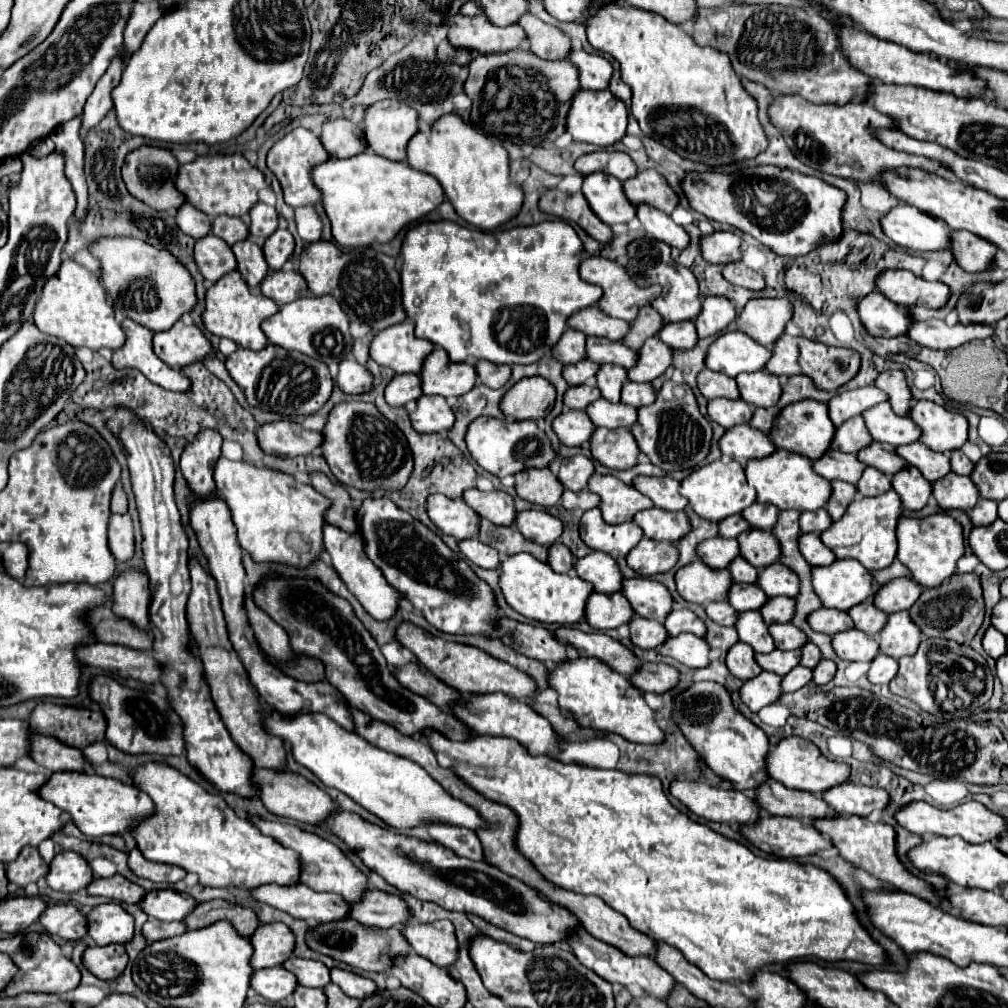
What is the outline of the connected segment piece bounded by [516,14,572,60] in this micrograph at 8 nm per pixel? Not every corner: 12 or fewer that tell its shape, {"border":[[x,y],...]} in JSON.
{"border":[[524,14],[516,24],[538,58],[562,60],[572,44],[558,28]]}

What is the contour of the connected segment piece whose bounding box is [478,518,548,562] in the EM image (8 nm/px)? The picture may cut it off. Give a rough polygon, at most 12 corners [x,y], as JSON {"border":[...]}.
{"border":[[480,520],[480,542],[500,558],[528,552],[546,562],[546,546],[526,540],[514,526]]}

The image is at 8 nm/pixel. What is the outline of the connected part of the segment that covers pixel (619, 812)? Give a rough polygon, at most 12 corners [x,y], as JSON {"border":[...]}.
{"border":[[422,732],[546,880],[710,978],[884,962],[830,874],[656,776]]}

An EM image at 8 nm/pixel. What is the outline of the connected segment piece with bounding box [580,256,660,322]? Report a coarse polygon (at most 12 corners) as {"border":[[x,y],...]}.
{"border":[[602,256],[580,264],[580,278],[602,288],[598,308],[632,322],[660,286],[638,288]]}

